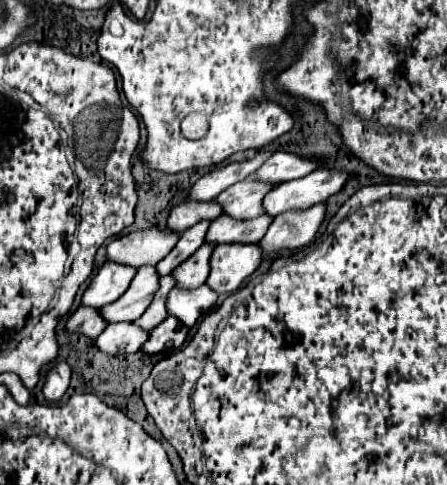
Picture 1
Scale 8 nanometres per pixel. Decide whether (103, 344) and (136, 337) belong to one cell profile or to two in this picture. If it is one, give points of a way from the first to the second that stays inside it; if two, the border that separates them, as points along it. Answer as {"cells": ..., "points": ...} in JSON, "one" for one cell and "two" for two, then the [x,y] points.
{"cells":"one","points":[[120,339]]}

